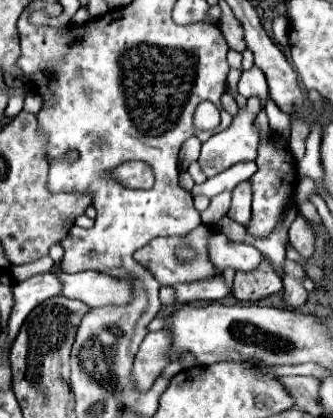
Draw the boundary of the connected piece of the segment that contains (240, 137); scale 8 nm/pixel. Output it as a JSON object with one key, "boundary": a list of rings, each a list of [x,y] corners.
{"boundary":[[[249,97],[247,105],[237,111],[231,125],[225,131],[215,133],[209,141],[203,143],[201,155],[199,155],[199,165],[201,165],[201,169],[205,171],[207,177],[213,177],[213,175],[221,173],[221,171],[225,171],[227,167],[231,167],[235,163],[255,161],[255,157],[257,157],[257,141],[259,141],[259,127],[255,125],[255,117],[257,117],[259,111],[261,111],[261,101],[257,97]]]}

